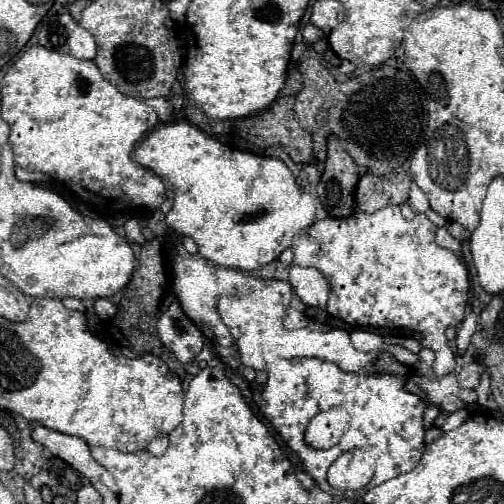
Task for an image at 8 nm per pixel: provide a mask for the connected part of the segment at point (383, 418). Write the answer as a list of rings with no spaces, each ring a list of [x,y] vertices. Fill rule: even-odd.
[[[385,350],[380,351],[380,353],[382,353],[380,361],[376,361],[374,365],[368,365],[366,371],[356,373],[356,375],[338,369],[338,365],[334,365],[334,363],[320,361],[320,359],[314,359],[314,357],[312,359],[276,359],[272,365],[266,367],[266,371],[268,371],[268,383],[266,383],[266,389],[264,389],[262,415],[290,443],[290,447],[296,451],[296,455],[304,461],[306,471],[318,481],[318,487],[322,491],[330,493],[330,495],[340,495],[340,491],[334,489],[332,485],[328,485],[328,467],[332,465],[332,461],[338,459],[340,453],[344,453],[348,449],[368,449],[368,453],[372,453],[376,464],[378,458],[378,475],[373,477],[374,473],[372,473],[372,480],[374,484],[380,485],[380,483],[388,481],[388,479],[392,479],[392,477],[396,477],[400,473],[406,473],[406,471],[414,469],[418,465],[418,459],[420,459],[422,451],[426,448],[424,446],[426,430],[422,429],[422,415],[424,415],[426,405],[424,405],[424,401],[418,395],[414,395],[414,393],[410,393],[410,391],[404,389],[404,373],[408,373],[410,367],[400,363],[396,359],[392,359],[392,356]],[[330,407],[346,407],[354,415],[354,419],[350,419],[350,427],[346,431],[346,437],[342,437],[342,441],[336,447],[332,447],[332,449],[306,447],[306,443],[302,441],[302,433],[304,433],[308,421],[318,411],[330,409]]]

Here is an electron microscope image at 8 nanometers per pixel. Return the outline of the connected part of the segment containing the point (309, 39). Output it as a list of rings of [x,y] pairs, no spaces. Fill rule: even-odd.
[[[306,23],[306,25],[304,25],[304,29],[302,29],[302,37],[304,37],[304,41],[306,41],[306,43],[314,43],[314,41],[322,39],[322,37],[324,37],[324,33],[322,33],[316,25]]]

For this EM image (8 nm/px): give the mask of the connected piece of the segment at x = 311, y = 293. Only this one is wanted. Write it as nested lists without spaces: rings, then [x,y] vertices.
[[[294,263],[290,267],[288,283],[294,287],[296,295],[304,305],[326,309],[330,287],[320,271],[310,267],[300,267]]]

